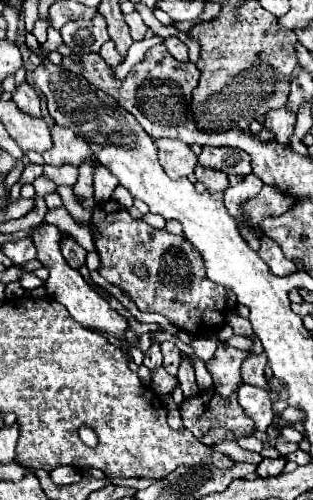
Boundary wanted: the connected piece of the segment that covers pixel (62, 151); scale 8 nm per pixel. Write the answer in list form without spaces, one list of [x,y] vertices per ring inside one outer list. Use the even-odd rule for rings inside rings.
[[[53,126],[51,136],[53,136],[53,148],[49,148],[43,154],[43,160],[53,166],[61,166],[65,162],[81,166],[81,162],[93,154],[89,150],[89,144],[65,126]]]

